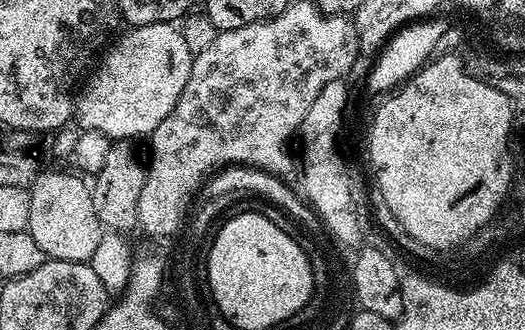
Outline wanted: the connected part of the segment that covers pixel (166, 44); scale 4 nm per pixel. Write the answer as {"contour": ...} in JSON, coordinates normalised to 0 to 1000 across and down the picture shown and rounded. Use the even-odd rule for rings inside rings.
{"contour":[[[328,67],[257,79],[240,94],[238,106],[232,100],[190,167],[192,203],[185,215],[183,209],[175,215],[177,239],[164,255],[162,276],[156,285],[152,276],[143,297],[145,379],[150,376],[154,394],[196,400],[196,412],[204,412],[210,424],[263,424],[261,418],[274,421],[290,409],[291,394],[303,388],[310,364],[318,364],[326,327],[333,327],[356,255],[356,230],[364,230],[368,191],[368,164],[356,145],[343,88]]]}

